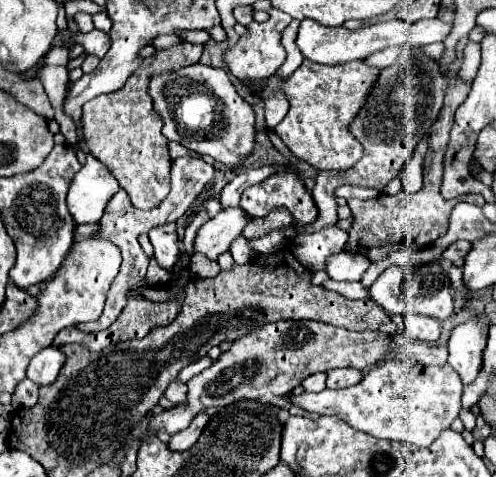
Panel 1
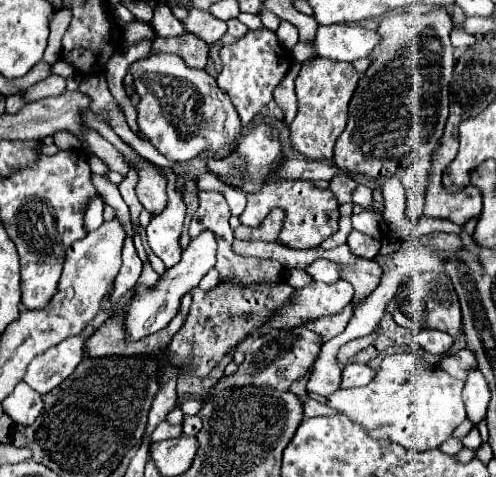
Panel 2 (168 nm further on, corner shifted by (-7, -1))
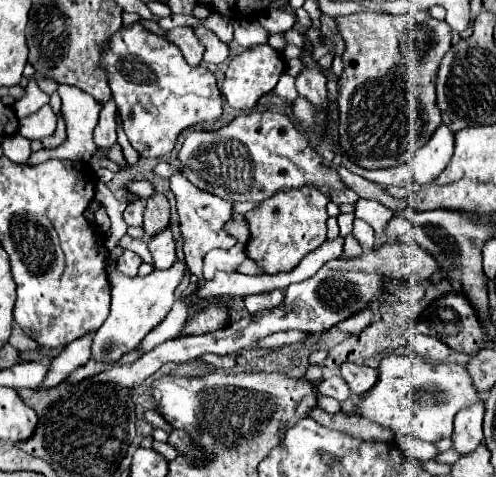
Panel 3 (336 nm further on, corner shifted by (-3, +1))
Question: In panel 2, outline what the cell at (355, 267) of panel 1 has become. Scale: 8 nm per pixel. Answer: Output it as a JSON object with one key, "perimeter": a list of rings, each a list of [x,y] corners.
{"perimeter":[[[318,258],[316,262],[312,262],[306,272],[318,280],[318,282],[326,282],[326,284],[334,284],[342,278],[342,272],[344,272],[346,266],[338,264],[338,262],[332,262],[332,260],[326,260],[326,258]]]}

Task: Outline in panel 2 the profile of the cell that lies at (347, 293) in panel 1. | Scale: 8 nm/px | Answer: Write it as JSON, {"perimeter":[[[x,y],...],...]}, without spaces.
{"perimeter":[[[346,280],[336,284],[312,282],[296,290],[292,304],[284,306],[270,318],[270,328],[294,328],[308,320],[340,312],[354,298],[354,288]]]}

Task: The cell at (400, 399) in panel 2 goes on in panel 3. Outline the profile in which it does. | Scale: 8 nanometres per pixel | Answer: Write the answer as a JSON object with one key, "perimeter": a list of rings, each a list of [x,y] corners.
{"perimeter":[[[386,356],[380,364],[376,386],[358,404],[364,418],[392,428],[396,436],[410,434],[426,442],[452,436],[454,416],[478,400],[478,392],[464,366],[452,362],[428,362],[420,356]]]}

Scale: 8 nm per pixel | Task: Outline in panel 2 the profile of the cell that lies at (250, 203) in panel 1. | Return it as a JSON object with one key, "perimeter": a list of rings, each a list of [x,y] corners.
{"perimeter":[[[270,180],[256,194],[248,194],[248,206],[240,214],[244,226],[258,226],[274,208],[286,212],[278,242],[290,248],[314,248],[338,230],[338,202],[330,190],[318,190],[310,180]]]}

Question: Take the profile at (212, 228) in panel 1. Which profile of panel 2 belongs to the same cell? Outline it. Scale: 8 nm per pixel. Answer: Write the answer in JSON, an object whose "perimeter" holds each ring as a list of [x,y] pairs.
{"perimeter":[[[204,230],[198,238],[194,238],[188,248],[182,252],[182,260],[168,268],[162,274],[162,280],[146,294],[140,294],[138,298],[132,300],[132,304],[128,306],[126,312],[126,330],[128,330],[128,340],[140,340],[148,334],[154,334],[162,328],[168,326],[168,322],[176,316],[180,300],[186,292],[190,292],[194,286],[198,286],[198,282],[202,280],[202,276],[216,264],[216,234]]]}

